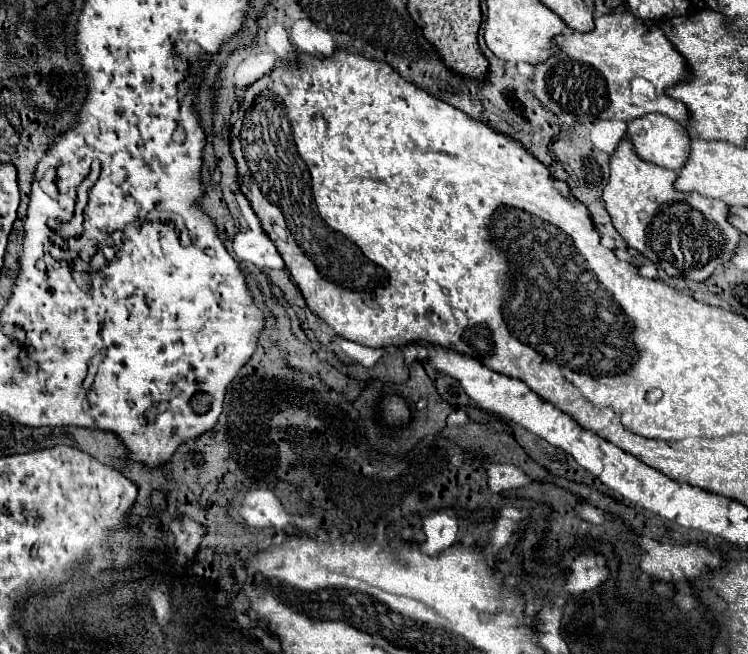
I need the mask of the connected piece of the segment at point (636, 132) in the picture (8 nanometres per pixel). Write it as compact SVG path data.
M648 114L628 122L626 136L634 142L640 158L670 170L680 170L690 156L688 132L682 124L662 114Z

